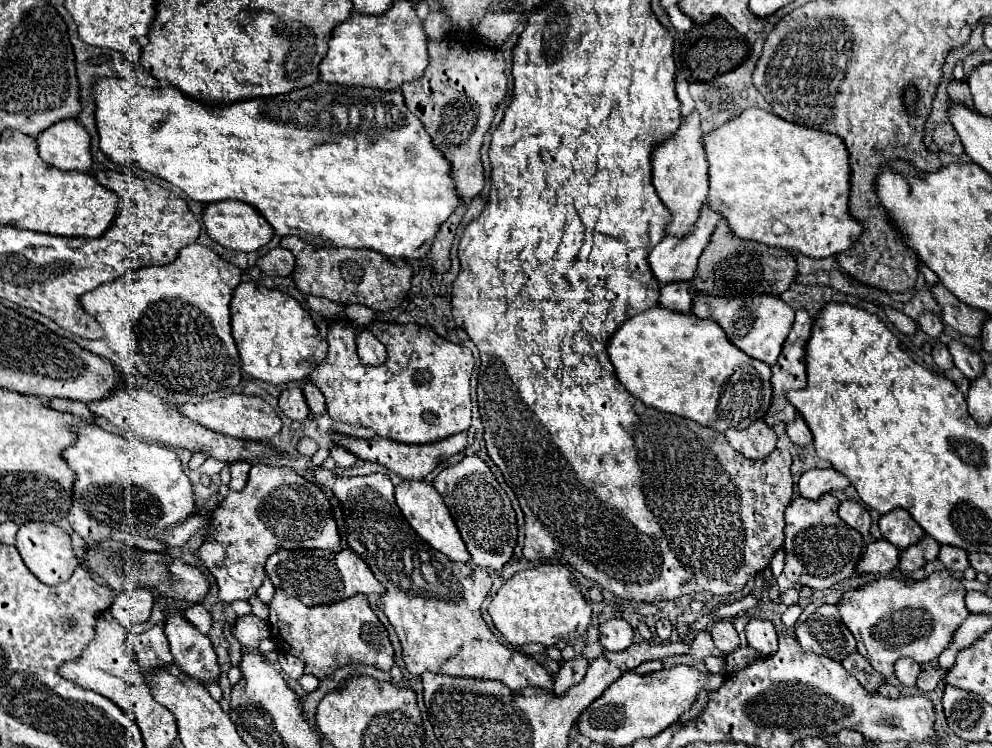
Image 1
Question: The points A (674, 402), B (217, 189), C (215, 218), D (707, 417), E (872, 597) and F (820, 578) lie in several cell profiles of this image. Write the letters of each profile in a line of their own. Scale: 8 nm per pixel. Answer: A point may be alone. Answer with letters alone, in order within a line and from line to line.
A D
B
C
E
F

